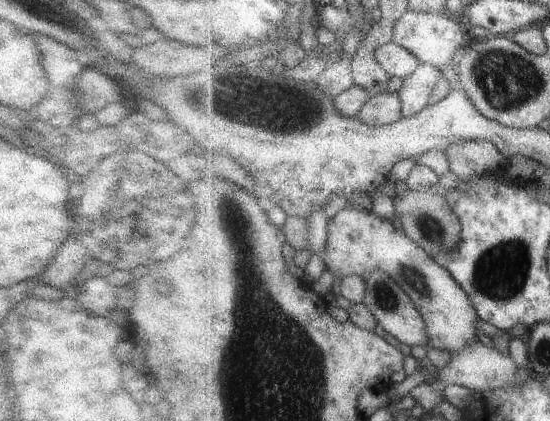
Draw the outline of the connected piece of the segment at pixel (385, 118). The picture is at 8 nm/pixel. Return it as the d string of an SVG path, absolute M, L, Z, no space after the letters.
M385 91L371 97L358 117L368 125L382 127L401 121L404 117L403 101L399 92Z

